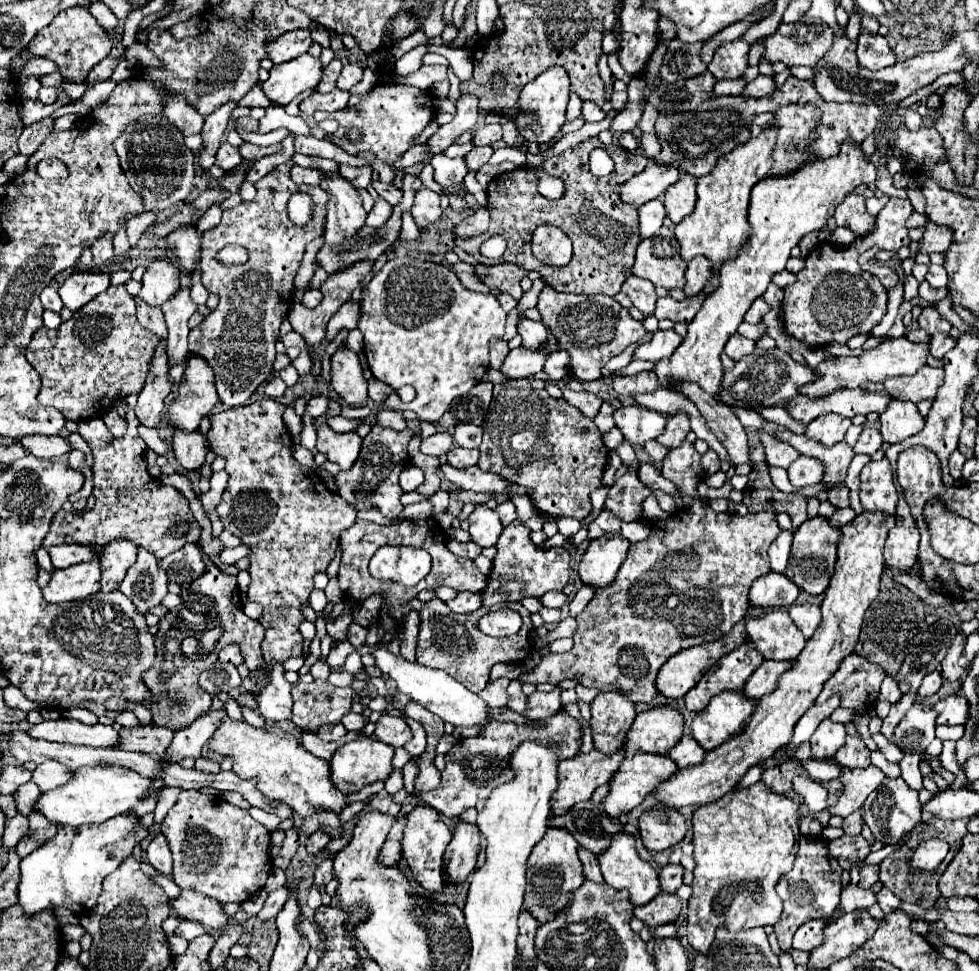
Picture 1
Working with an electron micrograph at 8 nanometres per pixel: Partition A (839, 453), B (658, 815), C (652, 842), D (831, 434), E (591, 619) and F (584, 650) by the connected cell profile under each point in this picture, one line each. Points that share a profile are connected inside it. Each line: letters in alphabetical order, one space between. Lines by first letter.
A
B C
D
E F

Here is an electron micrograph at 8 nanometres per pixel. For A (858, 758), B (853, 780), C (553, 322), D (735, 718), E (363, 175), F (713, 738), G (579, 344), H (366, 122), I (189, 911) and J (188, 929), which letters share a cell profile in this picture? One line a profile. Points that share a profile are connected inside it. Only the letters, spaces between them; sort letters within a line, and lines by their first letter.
A
B
C G
D F
E
H
I
J

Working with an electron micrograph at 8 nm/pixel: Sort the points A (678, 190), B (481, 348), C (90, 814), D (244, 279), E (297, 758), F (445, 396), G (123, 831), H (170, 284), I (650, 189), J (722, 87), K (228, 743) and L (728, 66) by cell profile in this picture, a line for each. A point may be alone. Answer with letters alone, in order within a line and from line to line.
A
B F
C
D
E K
G
H
I
J
L

